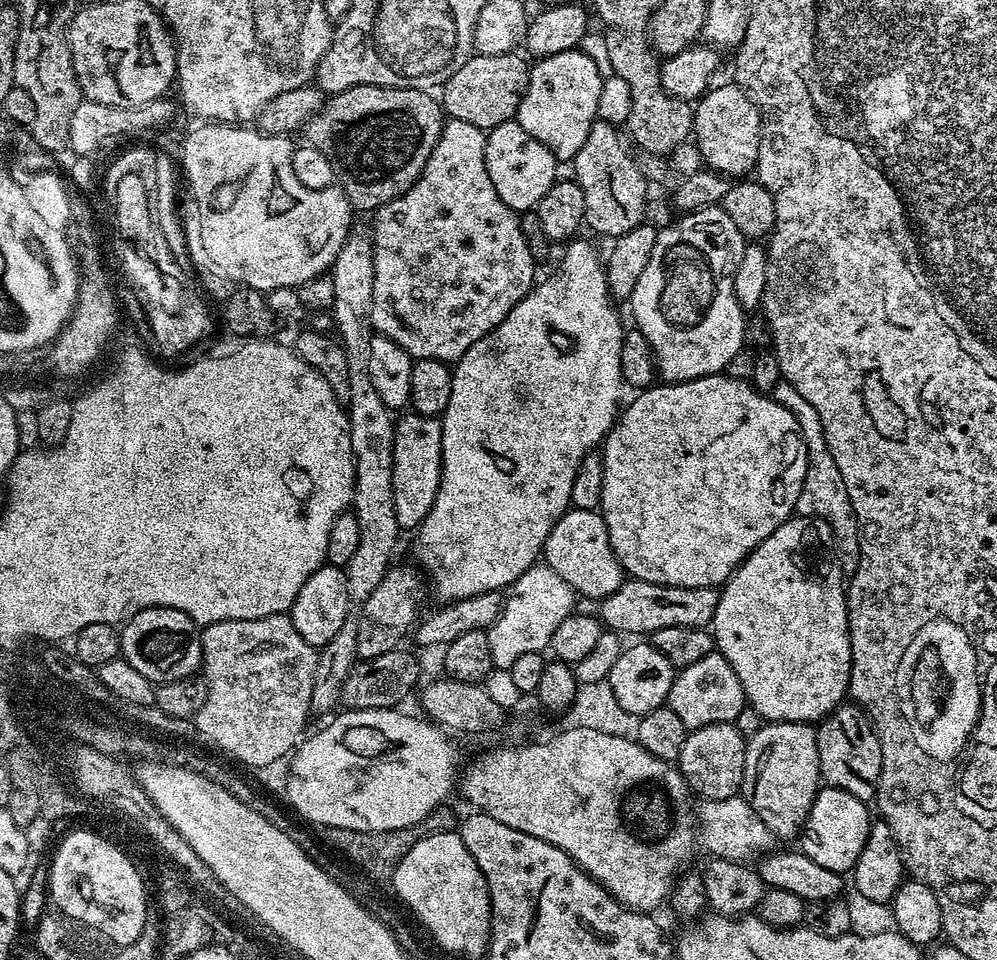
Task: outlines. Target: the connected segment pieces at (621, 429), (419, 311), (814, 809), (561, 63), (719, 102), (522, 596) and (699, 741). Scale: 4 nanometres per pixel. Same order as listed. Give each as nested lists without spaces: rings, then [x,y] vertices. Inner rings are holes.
[[[724,374],[704,376],[701,380],[685,380],[682,384],[660,382],[643,389],[637,396],[640,397],[628,409],[625,407],[619,413],[616,423],[602,441],[604,477],[599,511],[610,534],[610,546],[620,559],[625,573],[637,580],[651,584],[669,584],[675,588],[716,588],[723,585],[743,564],[744,559],[766,538],[770,538],[770,534],[774,534],[774,530],[778,530],[778,526],[789,515],[787,506],[776,500],[776,479],[784,468],[784,451],[791,444],[801,443],[794,414],[790,414],[790,410],[772,399],[771,395],[756,391],[751,383],[733,380]]]
[[[445,119],[438,142],[426,162],[420,177],[410,186],[410,190],[403,192],[398,198],[386,202],[377,208],[371,217],[370,231],[372,234],[372,257],[374,258],[374,294],[372,295],[372,309],[370,310],[370,320],[372,327],[377,333],[386,338],[390,338],[406,354],[411,356],[413,361],[418,360],[443,360],[445,362],[455,362],[474,346],[486,334],[490,334],[522,302],[526,293],[531,292],[534,287],[536,276],[536,264],[532,261],[532,252],[528,249],[528,244],[524,241],[524,232],[520,229],[521,217],[513,212],[502,198],[498,198],[498,190],[494,190],[494,182],[490,182],[490,174],[486,170],[486,142],[488,141],[485,129],[478,126],[470,126],[470,122],[461,120]]]
[[[821,787],[814,798],[814,806],[810,806],[804,830],[798,837],[799,851],[805,852],[811,860],[818,862],[818,866],[826,866],[826,870],[841,874],[851,873],[858,862],[858,854],[862,854],[866,846],[870,827],[868,808],[869,805],[854,798],[854,794],[846,794],[837,788]]]
[[[581,50],[563,52],[553,56],[541,56],[529,67],[528,85],[515,114],[516,123],[542,146],[555,155],[557,161],[575,161],[586,134],[597,123],[596,111],[600,108],[600,95],[604,92],[604,80],[600,68]]]
[[[734,82],[717,83],[695,101],[692,136],[703,163],[713,172],[729,178],[755,173],[760,149],[760,112],[754,102]]]
[[[538,562],[520,575],[507,589],[501,615],[486,630],[493,667],[508,670],[519,655],[545,651],[554,630],[573,613],[574,602],[572,588],[547,564]]]
[[[716,723],[693,729],[682,746],[682,753],[676,761],[681,775],[689,789],[703,799],[721,800],[737,795],[745,768],[745,737],[738,734],[733,723]]]

